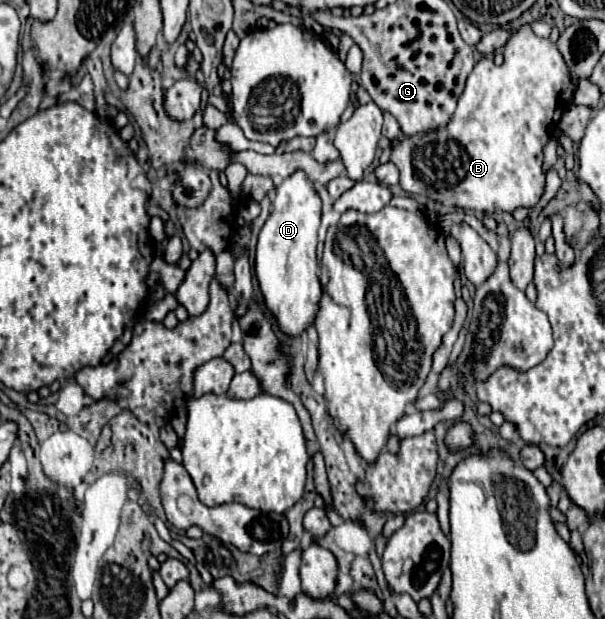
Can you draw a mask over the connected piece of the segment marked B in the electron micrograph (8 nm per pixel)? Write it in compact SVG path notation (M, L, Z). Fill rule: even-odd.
M529 25L519 27L513 39L507 41L503 57L503 65L495 65L491 57L481 57L477 61L445 129L441 127L425 133L417 145L413 145L413 137L391 141L391 161L399 167L401 187L409 195L423 195L447 207L481 213L513 213L519 207L531 207L539 201L545 185L543 147L551 139L555 125L561 119L561 111L573 101L579 77L569 71L557 45L551 39L537 37Z

